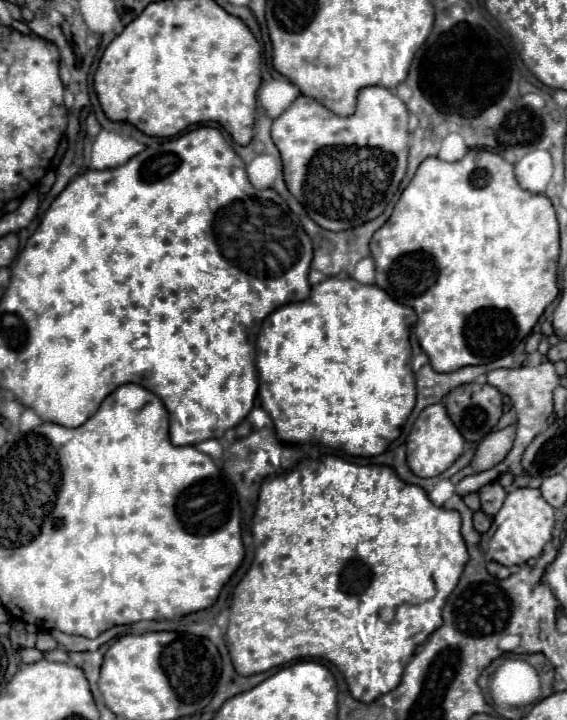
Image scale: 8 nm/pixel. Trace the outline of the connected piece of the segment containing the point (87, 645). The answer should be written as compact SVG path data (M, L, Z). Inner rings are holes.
M116 626L116 628L110 628L106 630L104 634L100 634L96 640L90 640L90 638L84 638L84 636L70 636L70 634L64 634L64 632L58 632L58 630L52 630L50 634L58 640L58 644L62 644L68 652L84 652L84 650L96 650L100 648L102 644L106 644L108 640L112 640L114 636L122 634L126 630L126 626Z

